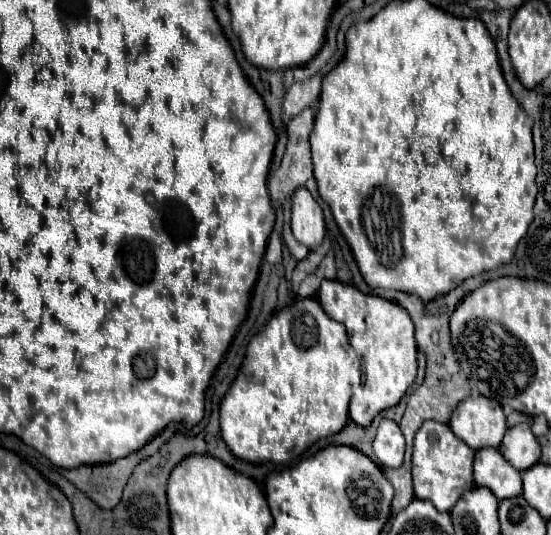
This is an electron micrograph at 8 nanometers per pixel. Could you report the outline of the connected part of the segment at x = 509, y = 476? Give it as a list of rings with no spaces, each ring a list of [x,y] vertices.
[[[495,448],[475,452],[475,484],[489,488],[499,500],[521,494],[521,472],[515,470]]]

